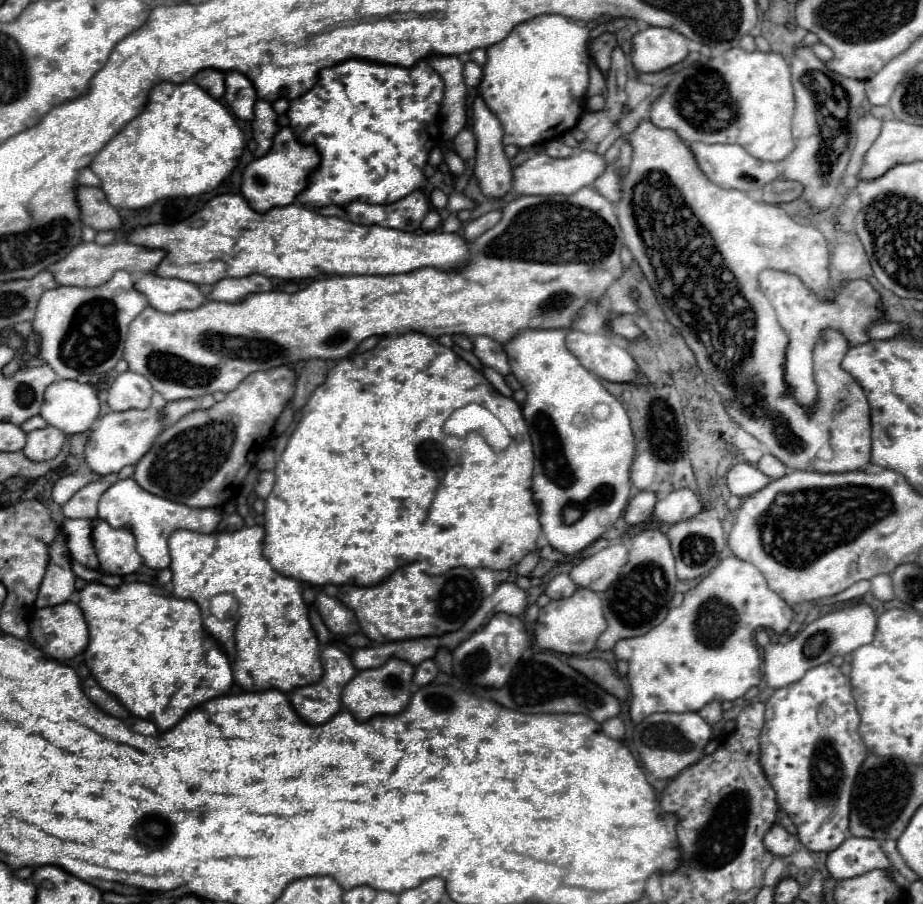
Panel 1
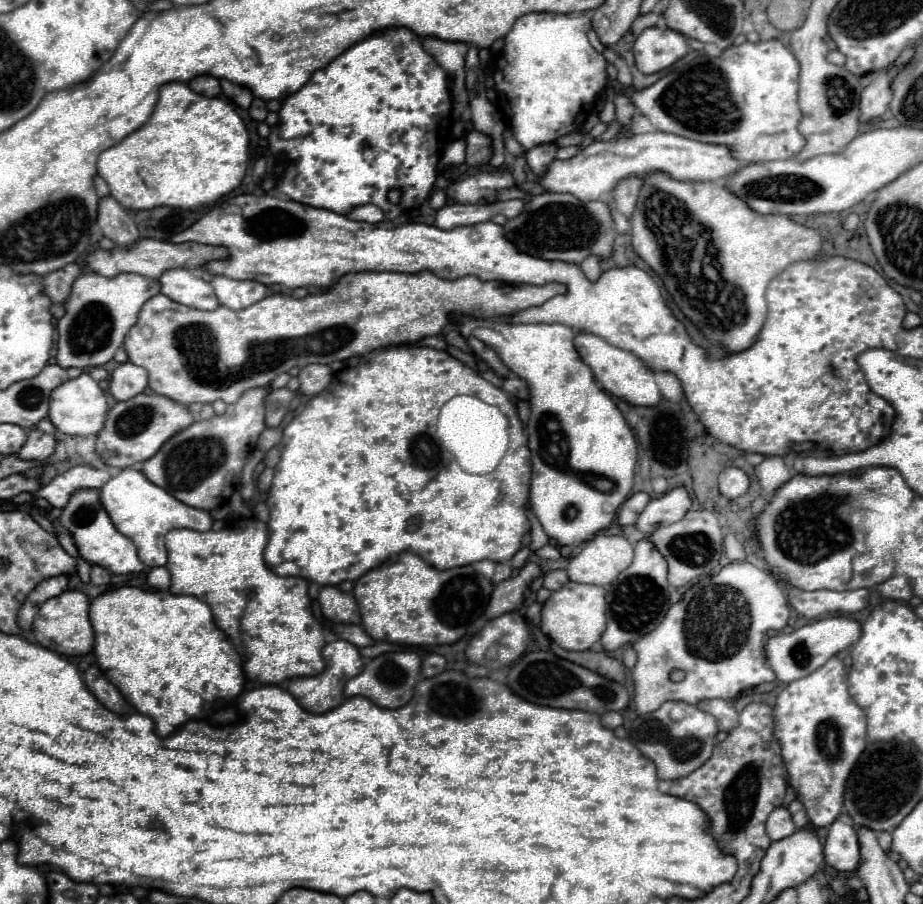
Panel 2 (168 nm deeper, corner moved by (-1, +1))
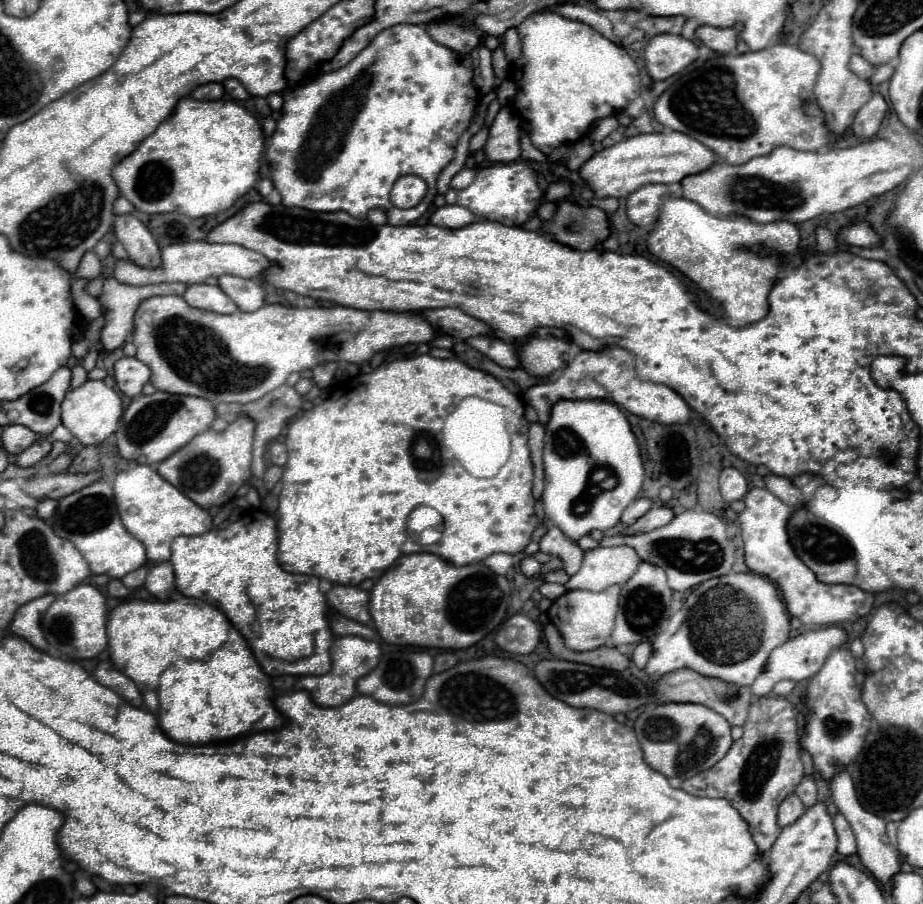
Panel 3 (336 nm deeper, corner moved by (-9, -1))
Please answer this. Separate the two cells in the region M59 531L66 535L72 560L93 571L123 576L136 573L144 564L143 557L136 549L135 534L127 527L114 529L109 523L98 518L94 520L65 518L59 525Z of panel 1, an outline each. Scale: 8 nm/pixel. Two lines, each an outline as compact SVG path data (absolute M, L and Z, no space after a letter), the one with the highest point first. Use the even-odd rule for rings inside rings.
M65 518L59 525L64 532L72 560L93 571L99 571L100 565L93 543L93 520Z
M95 518L92 536L99 571L119 576L130 575L144 564L143 557L137 552L135 534L131 529L114 529L106 521Z

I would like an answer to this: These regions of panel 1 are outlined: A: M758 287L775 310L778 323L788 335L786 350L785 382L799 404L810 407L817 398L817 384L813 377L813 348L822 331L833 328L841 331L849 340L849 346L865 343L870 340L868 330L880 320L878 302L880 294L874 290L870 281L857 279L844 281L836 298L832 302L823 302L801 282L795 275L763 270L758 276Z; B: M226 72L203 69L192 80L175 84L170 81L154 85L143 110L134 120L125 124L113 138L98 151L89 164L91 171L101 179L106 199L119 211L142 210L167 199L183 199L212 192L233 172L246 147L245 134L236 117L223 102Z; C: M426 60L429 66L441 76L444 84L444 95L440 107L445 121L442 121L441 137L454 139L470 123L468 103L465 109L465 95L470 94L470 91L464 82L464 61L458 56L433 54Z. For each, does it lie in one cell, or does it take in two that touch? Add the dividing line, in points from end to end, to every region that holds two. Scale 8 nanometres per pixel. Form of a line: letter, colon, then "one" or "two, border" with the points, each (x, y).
A: one
B: two, border (191, 81), (194, 81), (202, 89), (222, 101)
C: one

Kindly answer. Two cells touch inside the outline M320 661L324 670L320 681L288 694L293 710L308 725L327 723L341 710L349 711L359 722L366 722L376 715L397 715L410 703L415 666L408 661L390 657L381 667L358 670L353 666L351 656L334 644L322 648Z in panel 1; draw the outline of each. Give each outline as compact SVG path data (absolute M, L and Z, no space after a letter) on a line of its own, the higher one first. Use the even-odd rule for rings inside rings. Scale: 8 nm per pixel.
M328 644L322 648L320 661L324 670L320 681L313 683L313 685L299 687L288 694L293 710L295 710L298 717L304 723L313 726L327 723L337 713L340 713L342 710L342 691L345 685L349 683L349 680L353 679L353 676L358 673L358 669L355 669L355 666L353 666L351 656L334 644Z
M390 657L381 667L358 670L342 691L342 710L349 711L354 719L366 722L376 715L397 715L407 708L414 687L415 666L408 661Z

